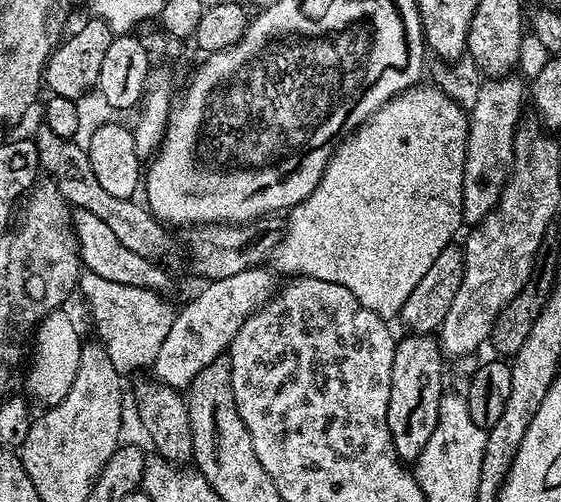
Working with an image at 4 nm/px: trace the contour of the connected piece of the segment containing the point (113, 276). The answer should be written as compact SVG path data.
M76 209L72 214L72 230L76 233L76 246L80 248L80 260L87 272L113 283L129 284L131 287L156 290L161 295L167 294L167 289L172 285L172 277L160 266L163 264L130 251L130 247L125 247L115 237L114 231L110 231L110 227L106 227L106 223L98 219L98 215Z

